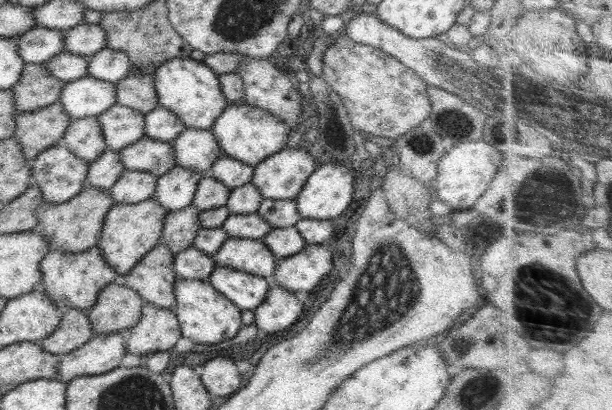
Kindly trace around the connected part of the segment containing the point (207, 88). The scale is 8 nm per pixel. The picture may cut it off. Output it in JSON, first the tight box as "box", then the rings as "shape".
{"box":[153,57,229,129],"shape":[[[191,57],[172,58],[157,66],[153,77],[159,106],[172,112],[188,129],[211,129],[214,121],[229,106],[220,89],[218,75],[203,61]]]}

